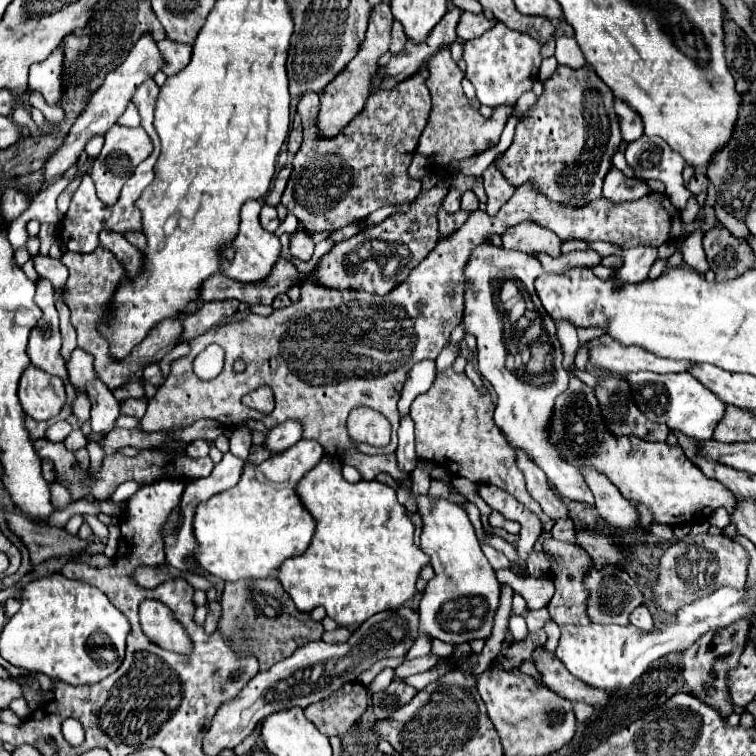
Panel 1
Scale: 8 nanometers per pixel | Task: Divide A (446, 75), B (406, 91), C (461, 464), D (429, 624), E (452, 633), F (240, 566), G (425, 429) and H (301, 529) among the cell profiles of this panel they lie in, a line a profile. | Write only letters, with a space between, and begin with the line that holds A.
A
B
C G
D E
F H

